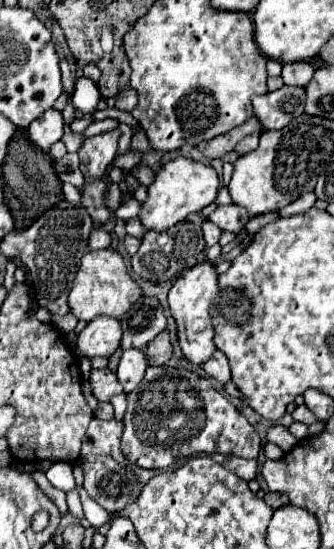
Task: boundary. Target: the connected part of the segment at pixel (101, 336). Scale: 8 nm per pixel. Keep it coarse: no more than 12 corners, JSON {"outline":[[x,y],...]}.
{"outline":[[96,317],[78,335],[88,359],[110,357],[120,347],[118,319]]}

